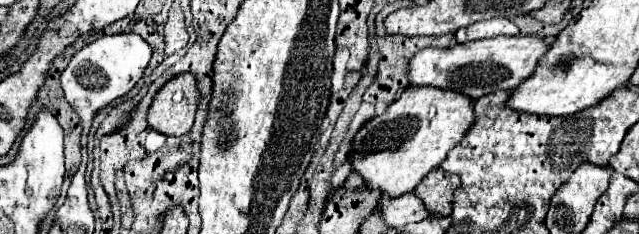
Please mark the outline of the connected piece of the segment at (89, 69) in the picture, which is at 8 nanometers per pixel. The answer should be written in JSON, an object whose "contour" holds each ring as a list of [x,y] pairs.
{"contour":[[[115,33],[115,35],[103,35],[101,39],[95,39],[87,43],[83,49],[79,49],[65,71],[61,73],[61,87],[65,91],[67,103],[77,111],[81,125],[83,125],[83,139],[89,133],[93,115],[105,107],[107,103],[123,97],[129,93],[129,89],[141,79],[143,69],[147,67],[151,59],[151,47],[147,41],[135,33]]]}

